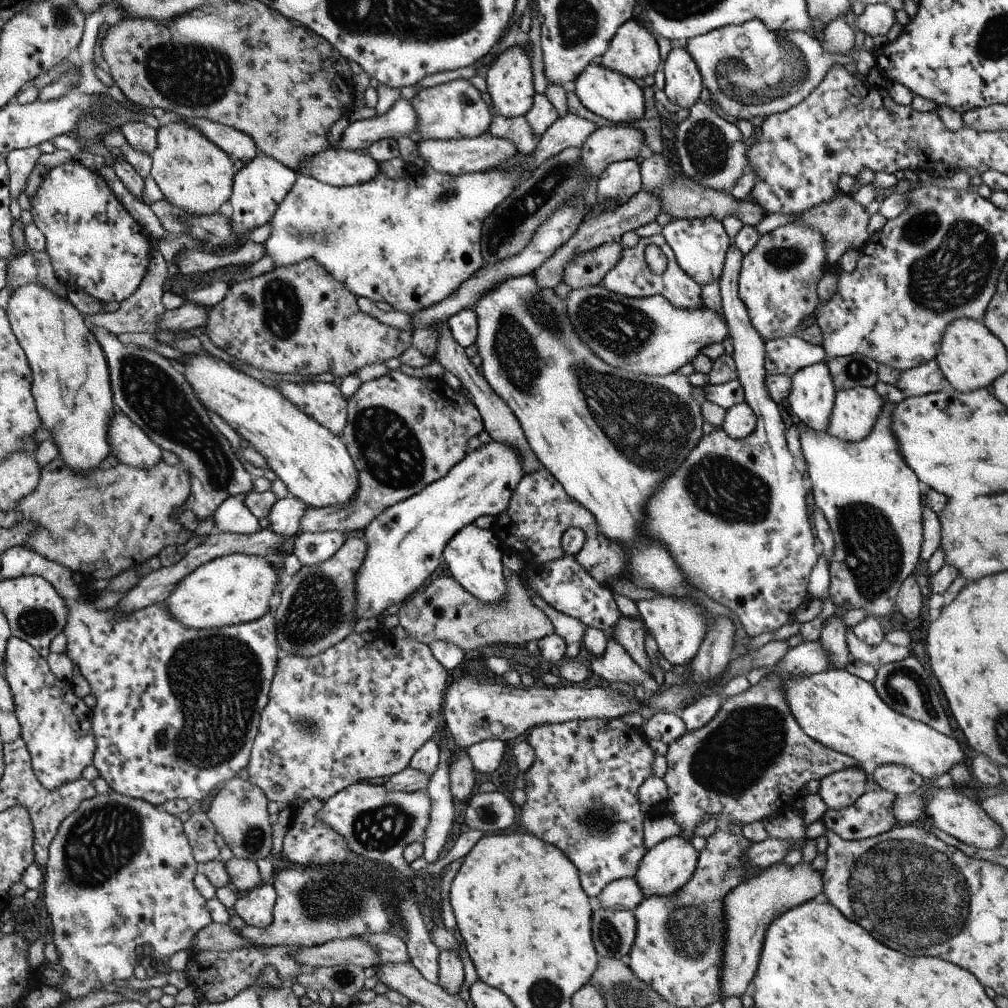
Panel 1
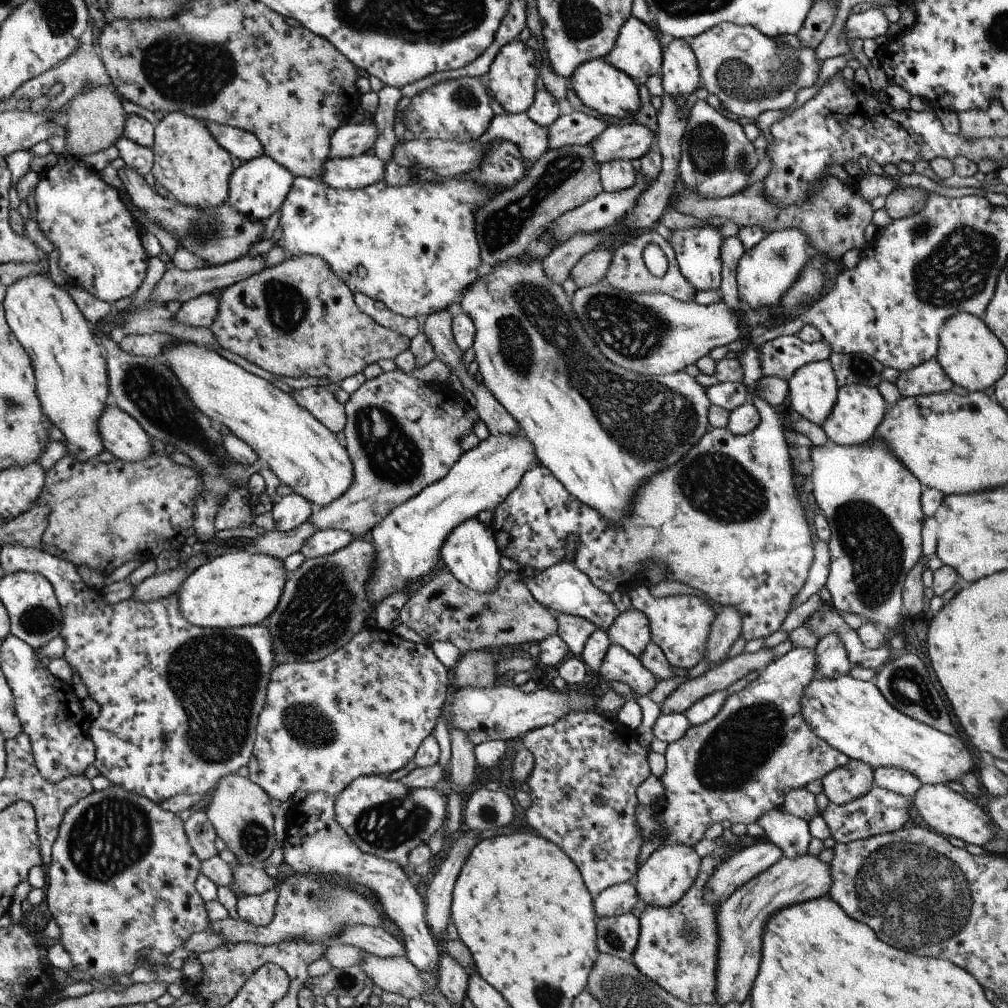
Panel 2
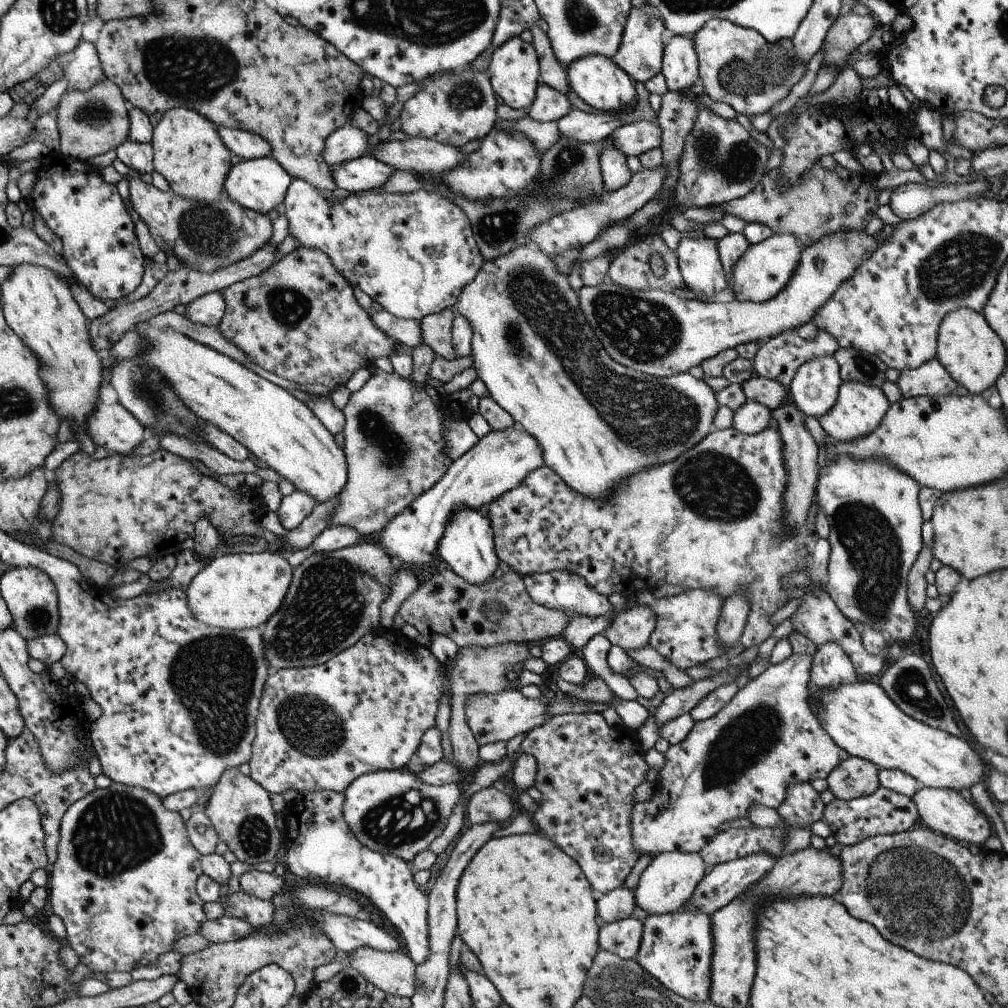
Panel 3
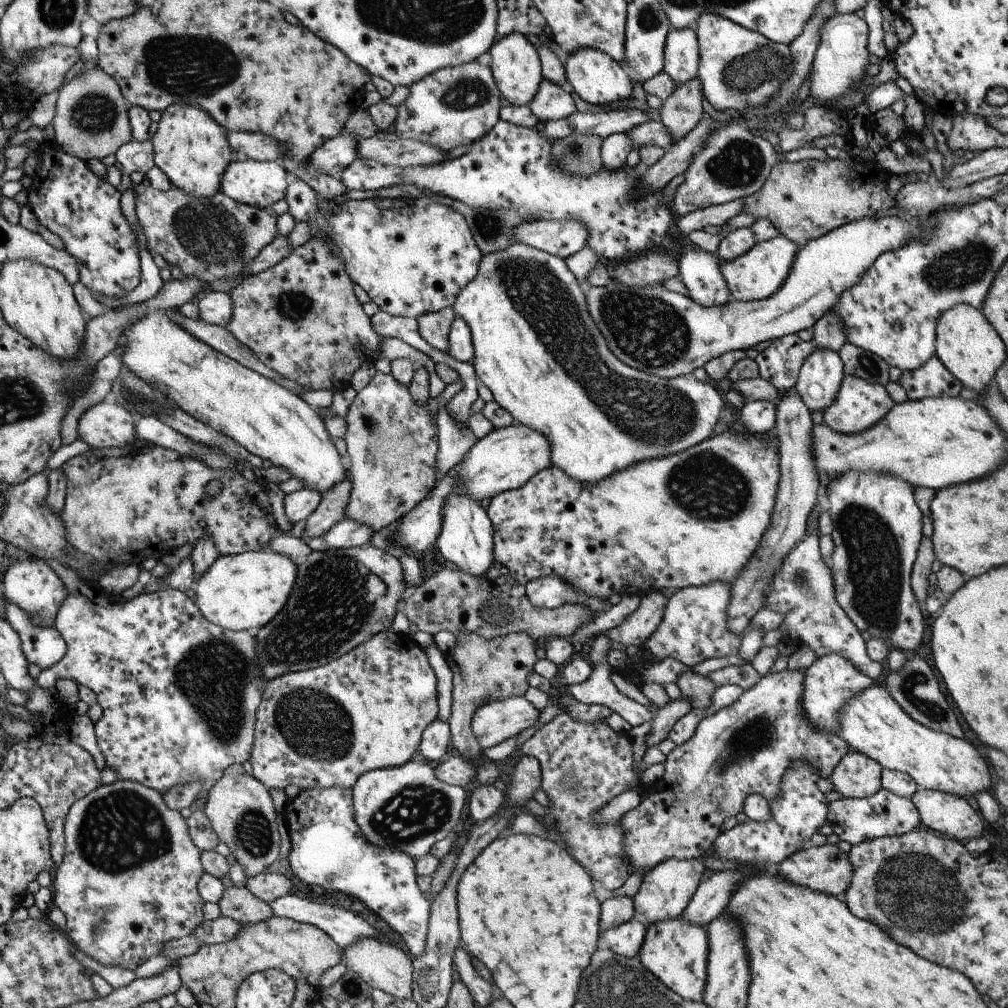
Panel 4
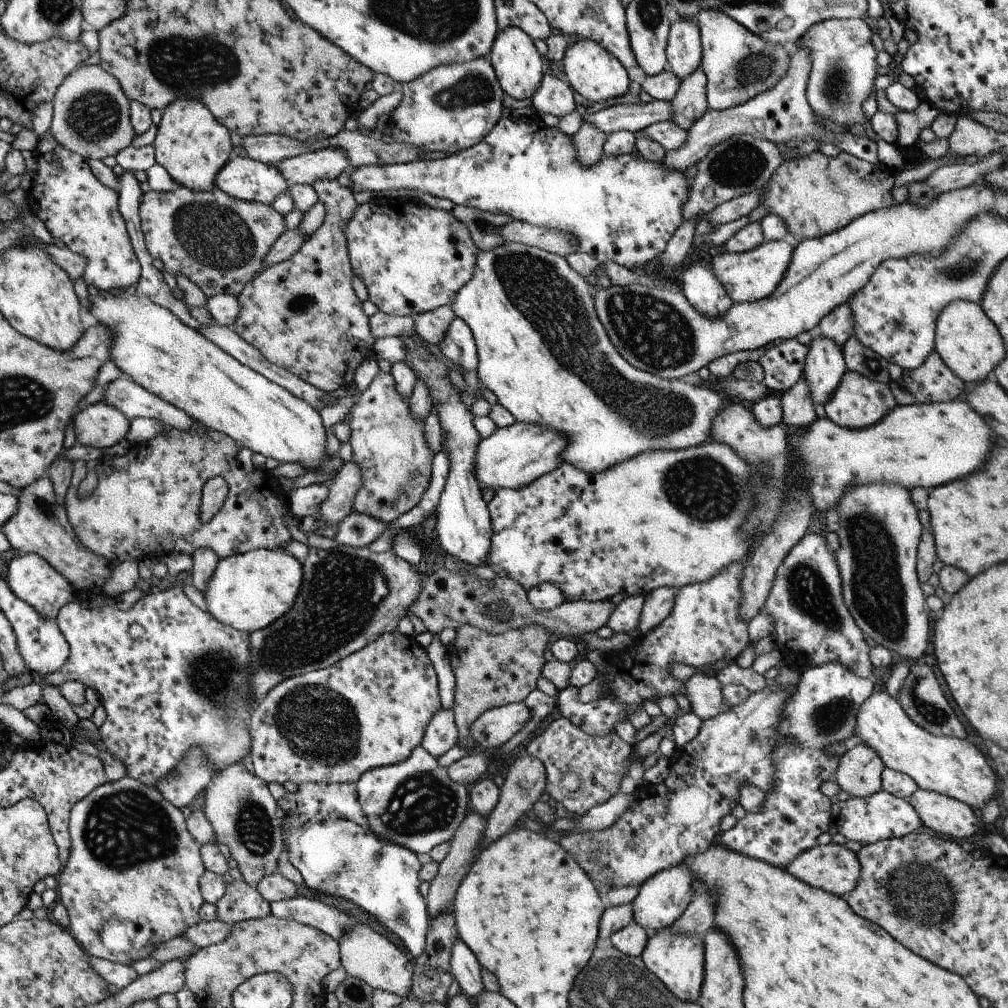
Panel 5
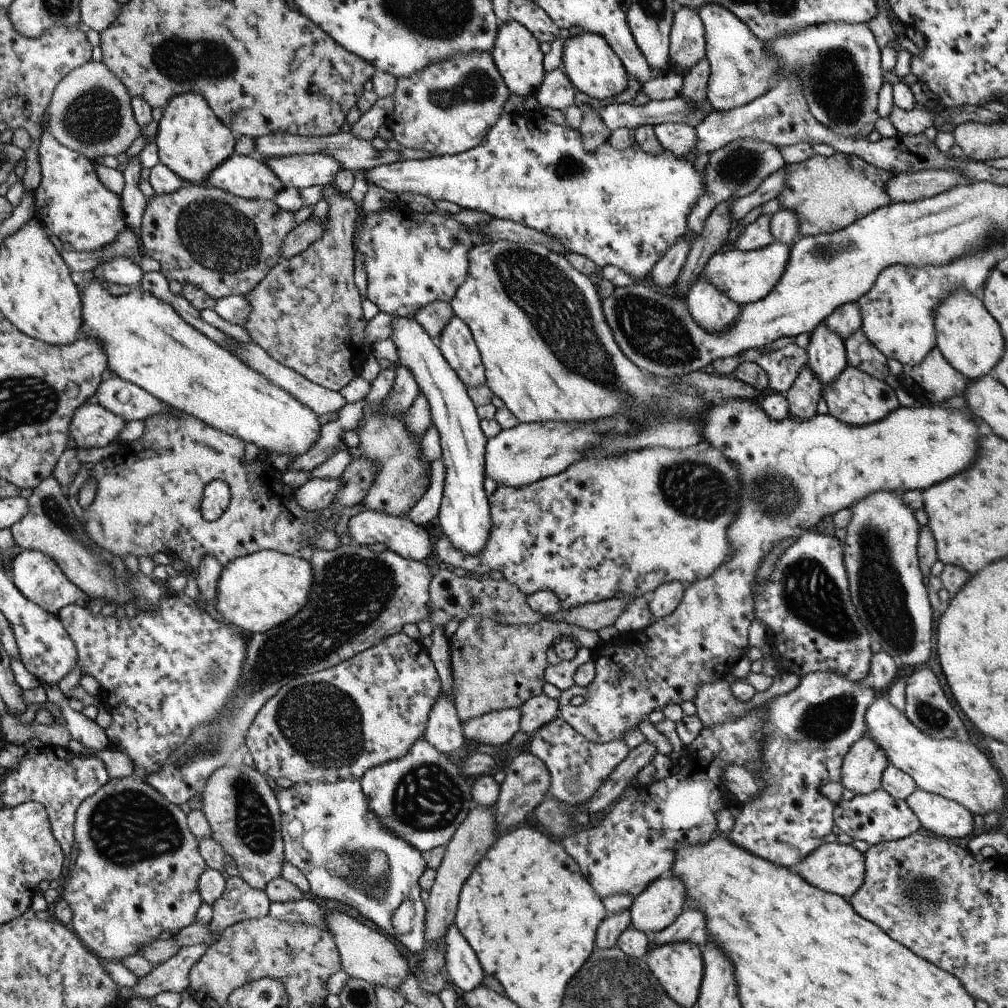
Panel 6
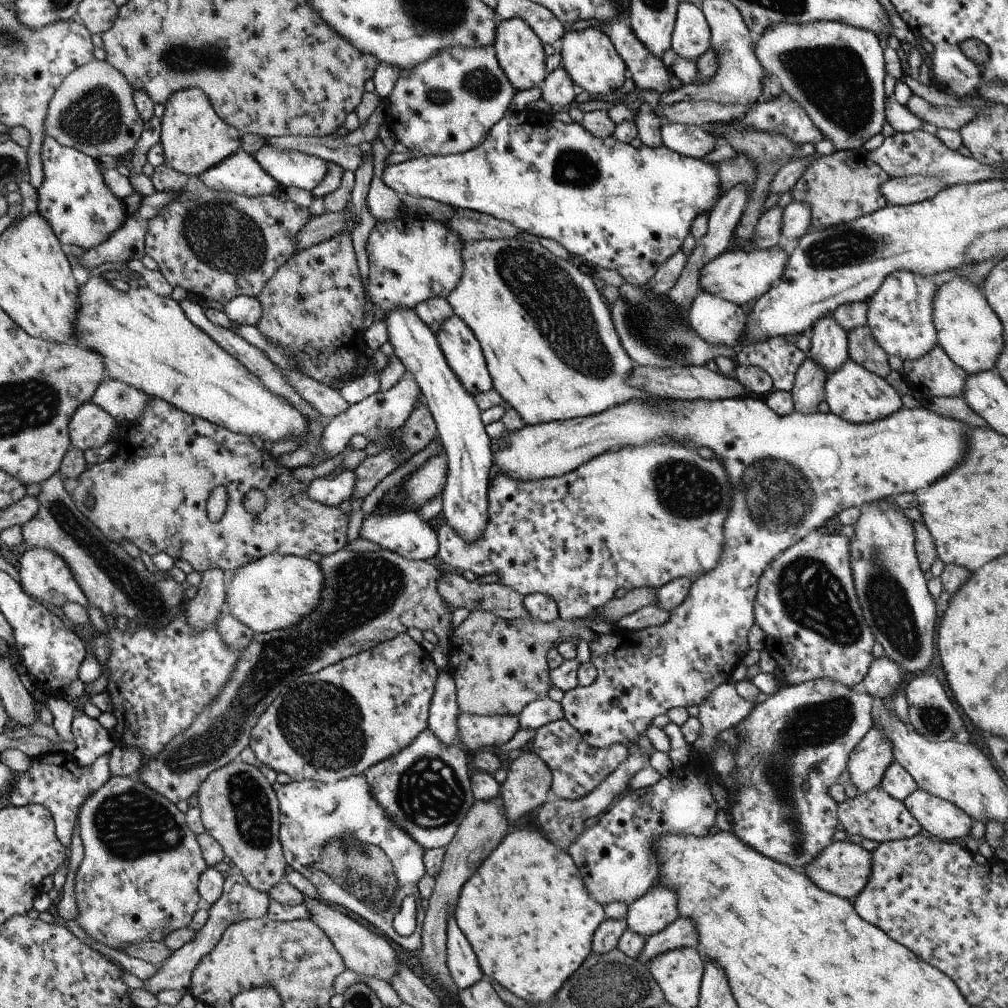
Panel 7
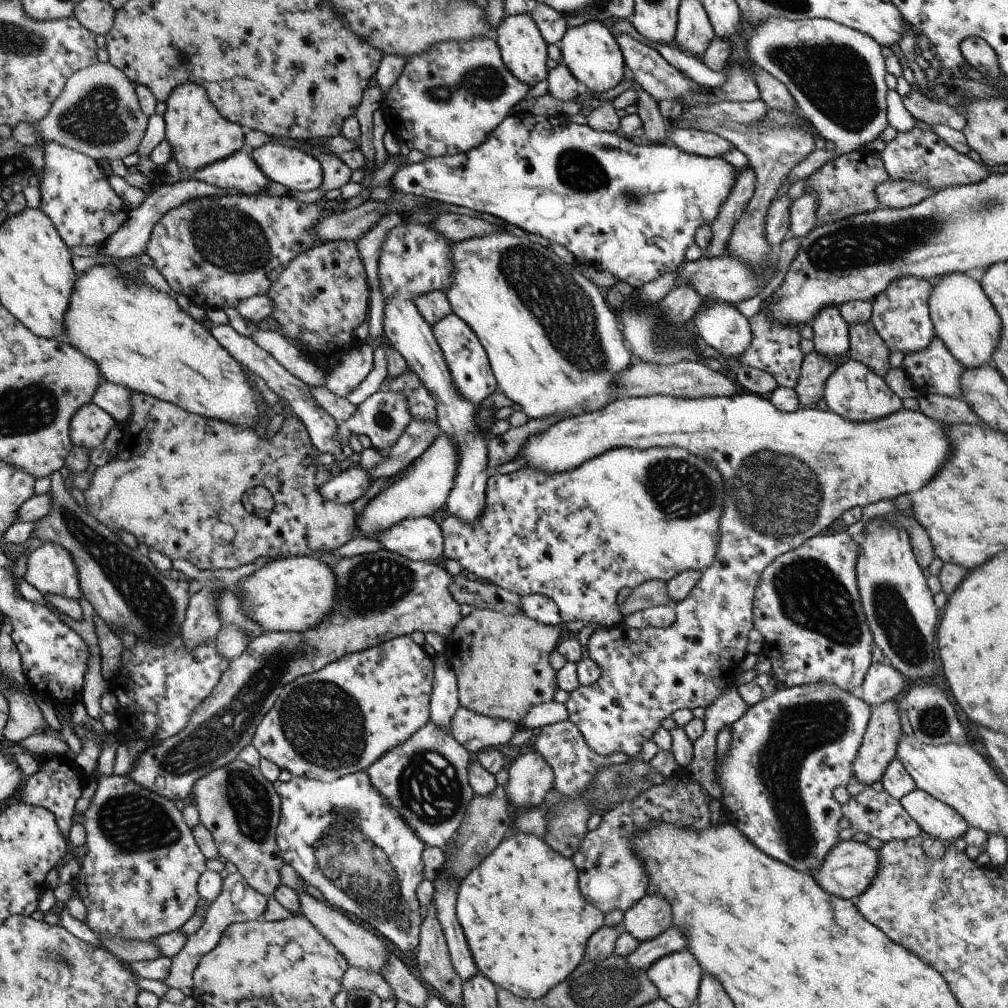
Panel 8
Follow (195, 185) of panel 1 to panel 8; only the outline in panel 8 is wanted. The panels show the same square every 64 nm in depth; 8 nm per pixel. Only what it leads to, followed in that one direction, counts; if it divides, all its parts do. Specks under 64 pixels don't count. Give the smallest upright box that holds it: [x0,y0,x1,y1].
[163,82,244,170]

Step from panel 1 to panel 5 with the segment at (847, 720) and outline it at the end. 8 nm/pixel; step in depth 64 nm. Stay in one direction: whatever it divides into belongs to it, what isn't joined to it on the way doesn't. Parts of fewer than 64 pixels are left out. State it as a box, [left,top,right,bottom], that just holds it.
[854,690,1000,810]

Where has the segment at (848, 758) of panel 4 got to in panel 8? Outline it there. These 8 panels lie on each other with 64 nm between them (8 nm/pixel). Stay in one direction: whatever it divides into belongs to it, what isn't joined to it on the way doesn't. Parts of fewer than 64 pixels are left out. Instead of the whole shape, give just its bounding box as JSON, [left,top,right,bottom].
[852,699,904,786]

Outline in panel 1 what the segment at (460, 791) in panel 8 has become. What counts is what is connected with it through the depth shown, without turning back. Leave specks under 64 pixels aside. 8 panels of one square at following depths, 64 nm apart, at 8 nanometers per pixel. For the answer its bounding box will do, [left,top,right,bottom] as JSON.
[317,781,433,878]

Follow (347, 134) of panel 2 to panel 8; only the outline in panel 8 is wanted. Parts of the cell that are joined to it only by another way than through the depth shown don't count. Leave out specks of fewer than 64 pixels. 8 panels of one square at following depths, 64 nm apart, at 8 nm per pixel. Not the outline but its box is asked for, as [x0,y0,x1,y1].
[248,140,323,192]

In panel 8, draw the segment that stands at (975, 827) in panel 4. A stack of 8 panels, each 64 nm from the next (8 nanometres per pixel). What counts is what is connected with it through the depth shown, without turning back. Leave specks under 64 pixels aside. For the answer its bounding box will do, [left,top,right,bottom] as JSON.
[899,787,969,843]

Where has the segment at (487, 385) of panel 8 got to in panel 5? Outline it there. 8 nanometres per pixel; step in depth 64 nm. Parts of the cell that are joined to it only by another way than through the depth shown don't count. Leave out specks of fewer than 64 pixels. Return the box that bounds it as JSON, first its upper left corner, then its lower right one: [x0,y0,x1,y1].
[440,317,479,372]

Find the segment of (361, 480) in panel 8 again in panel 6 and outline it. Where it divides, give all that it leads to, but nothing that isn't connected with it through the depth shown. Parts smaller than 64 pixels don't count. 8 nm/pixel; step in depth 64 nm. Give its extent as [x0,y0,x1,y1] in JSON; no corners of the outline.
[295,476,342,512]

